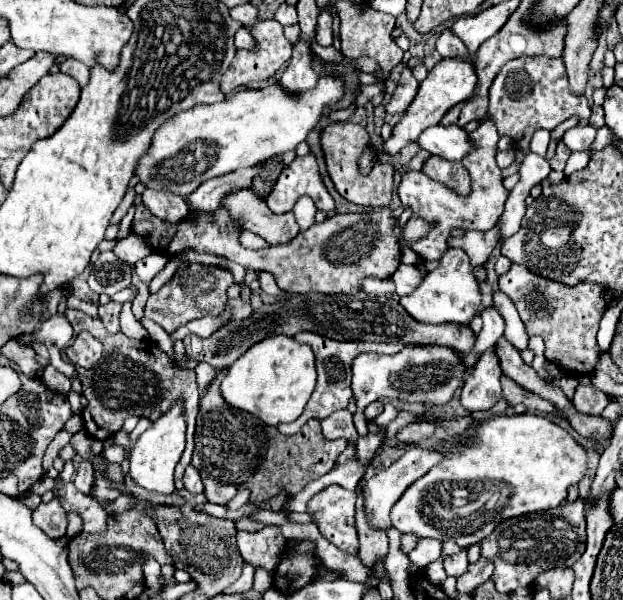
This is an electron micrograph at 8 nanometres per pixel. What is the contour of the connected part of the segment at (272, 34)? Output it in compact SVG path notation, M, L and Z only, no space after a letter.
M274 19L258 21L250 29L250 33L258 41L260 49L258 51L248 51L248 49L238 49L236 51L236 57L234 57L230 69L222 77L222 93L224 95L230 95L238 87L246 87L250 83L256 83L256 81L262 81L262 79L270 79L290 59L290 55L292 55L292 43L284 37L282 29L284 27L278 21L274 21Z

